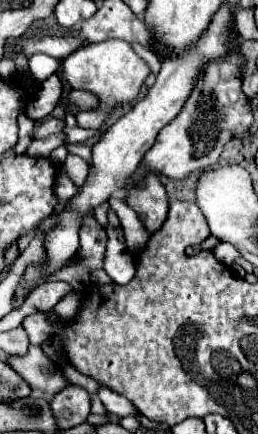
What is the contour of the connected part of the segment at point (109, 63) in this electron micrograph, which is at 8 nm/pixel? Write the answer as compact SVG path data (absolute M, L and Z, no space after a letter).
M107 40L107 42L99 42L99 44L89 44L89 46L77 50L75 54L67 56L61 64L61 78L65 78L71 84L71 88L91 90L101 100L99 110L89 110L89 112L77 114L77 124L81 128L91 128L91 130L99 130L103 120L115 108L121 108L123 104L137 98L139 88L143 86L143 82L149 74L151 74L151 70L147 66L147 62L125 40Z

